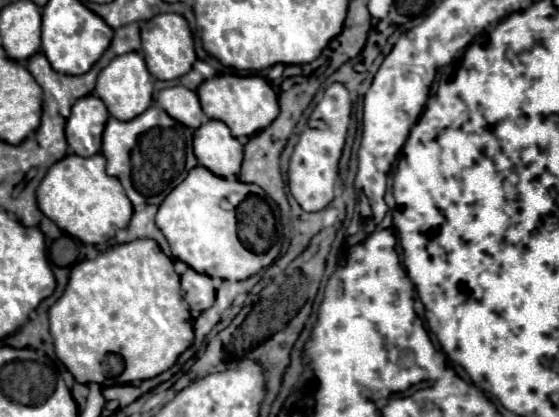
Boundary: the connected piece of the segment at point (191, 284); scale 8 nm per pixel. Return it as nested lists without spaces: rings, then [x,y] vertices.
[[[188,267],[186,273],[182,273],[182,289],[184,289],[184,297],[194,313],[200,313],[200,311],[212,307],[214,283],[208,275],[198,273]]]

